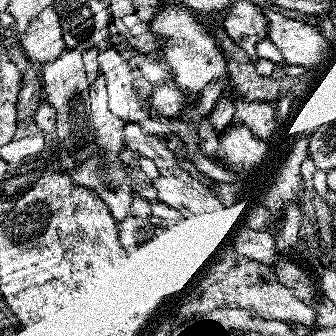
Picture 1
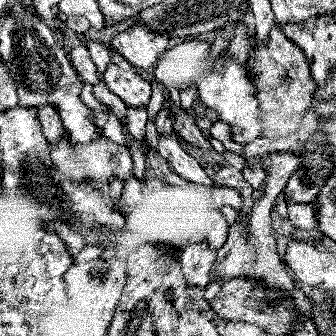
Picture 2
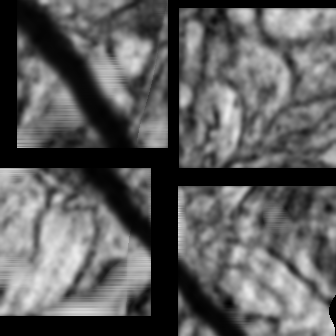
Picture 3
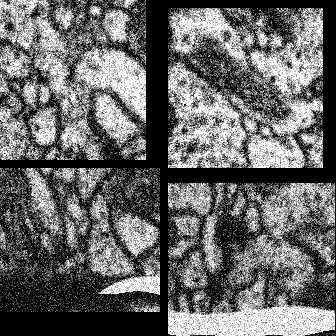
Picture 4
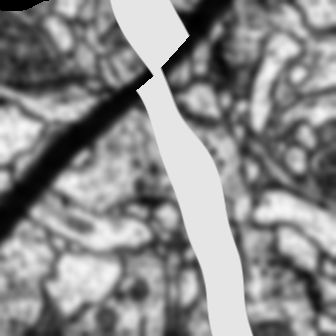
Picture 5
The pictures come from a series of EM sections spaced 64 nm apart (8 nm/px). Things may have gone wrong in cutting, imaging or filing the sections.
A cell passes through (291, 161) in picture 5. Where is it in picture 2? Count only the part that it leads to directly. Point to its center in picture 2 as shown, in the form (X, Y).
(300, 215)

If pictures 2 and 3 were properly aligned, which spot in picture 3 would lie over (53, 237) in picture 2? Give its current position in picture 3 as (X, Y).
(29, 176)

